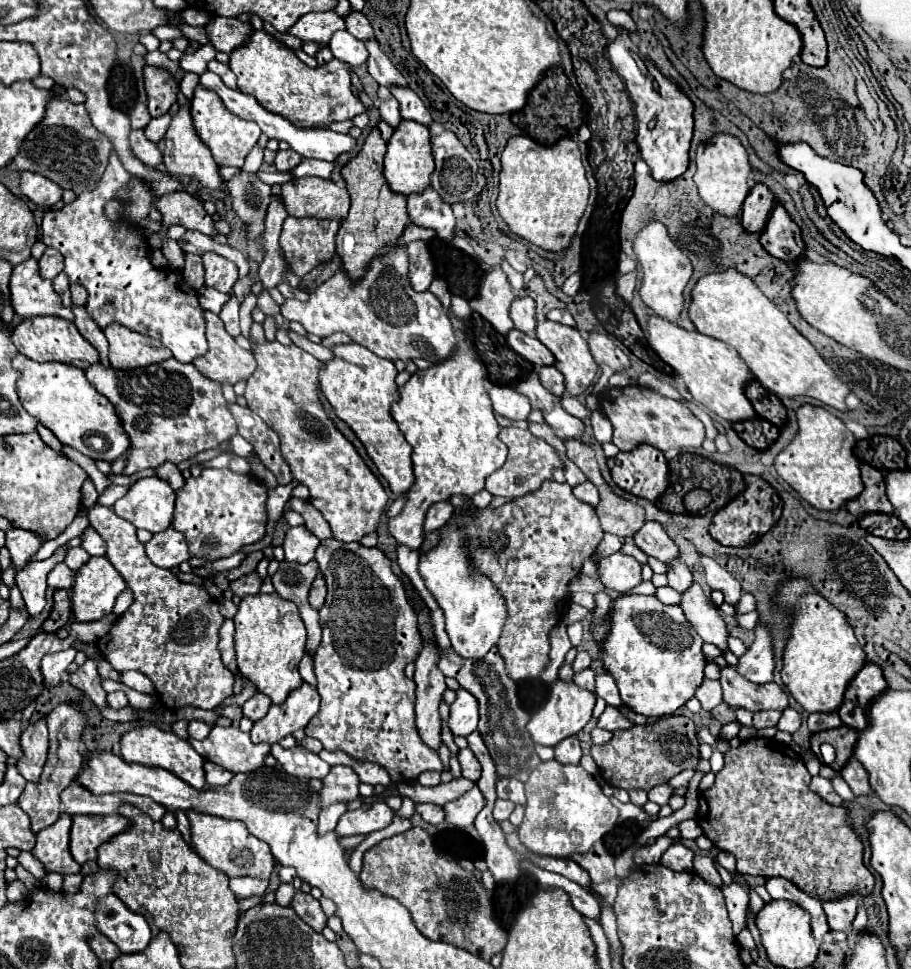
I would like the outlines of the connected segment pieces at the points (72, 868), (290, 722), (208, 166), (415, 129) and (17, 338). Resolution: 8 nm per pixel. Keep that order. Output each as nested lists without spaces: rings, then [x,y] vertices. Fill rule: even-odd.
[[[62,812],[52,826],[36,834],[36,846],[32,854],[46,866],[48,872],[74,874],[80,870],[80,864],[72,858],[70,846],[68,846],[70,826],[72,826],[72,816]]]
[[[304,682],[288,696],[284,704],[280,706],[272,704],[268,714],[254,722],[254,728],[250,732],[252,742],[276,744],[288,734],[294,734],[296,730],[304,728],[310,722],[310,718],[318,712],[318,704],[320,704],[320,696],[316,688]]]
[[[184,104],[180,108],[180,112],[172,118],[172,124],[164,136],[166,140],[166,148],[164,148],[164,166],[166,172],[172,176],[192,176],[196,178],[200,184],[204,184],[206,188],[224,190],[224,178],[218,172],[218,164],[212,158],[212,152],[196,138],[196,132],[192,130],[192,118],[188,118],[188,104]]]
[[[402,120],[398,128],[394,128],[394,134],[390,136],[388,150],[384,156],[384,176],[390,188],[404,196],[412,192],[422,192],[430,184],[432,170],[434,170],[434,158],[432,158],[432,144],[430,144],[430,128],[420,122]]]
[[[58,316],[26,318],[10,330],[10,338],[20,354],[24,354],[36,362],[56,362],[58,360],[58,362],[74,364],[82,370],[98,362],[98,354],[96,354],[94,346],[82,338],[82,334],[76,330],[74,322],[62,320]]]

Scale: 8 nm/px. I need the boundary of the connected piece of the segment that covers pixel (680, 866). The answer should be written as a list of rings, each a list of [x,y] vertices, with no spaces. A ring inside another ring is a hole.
[[[672,844],[660,860],[664,866],[676,870],[676,872],[688,872],[694,866],[694,852],[686,848],[684,844]]]

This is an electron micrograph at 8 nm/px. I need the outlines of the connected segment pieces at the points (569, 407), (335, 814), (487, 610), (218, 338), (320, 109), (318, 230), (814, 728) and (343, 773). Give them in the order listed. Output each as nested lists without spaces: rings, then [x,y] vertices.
[[[564,394],[564,396],[560,398],[560,404],[562,404],[562,408],[564,408],[568,414],[572,414],[572,416],[576,416],[576,418],[580,418],[580,420],[584,420],[584,418],[590,416],[590,412],[586,410],[586,406],[584,406],[578,398],[574,398],[574,396]]]
[[[330,806],[328,810],[322,810],[320,812],[320,818],[318,818],[318,834],[328,834],[336,828],[336,822],[338,818],[348,810],[348,806]]]
[[[462,496],[462,498],[466,504],[454,508],[452,518],[438,530],[440,538],[436,546],[432,546],[426,552],[420,550],[418,572],[426,582],[426,588],[432,592],[432,596],[436,598],[438,606],[444,612],[446,632],[450,636],[452,650],[462,658],[478,660],[484,658],[492,646],[498,644],[502,630],[508,622],[508,606],[496,584],[474,566],[474,560],[468,554],[470,538],[464,532],[466,526],[464,522],[476,520],[478,508],[474,506],[470,496]]]
[[[204,310],[204,322],[208,352],[196,358],[192,364],[204,376],[222,384],[236,384],[240,380],[248,380],[256,370],[254,354],[236,344],[236,340],[224,330],[222,320],[214,312]]]
[[[252,28],[248,42],[230,52],[228,66],[236,74],[238,88],[244,94],[252,94],[266,110],[292,118],[292,122],[300,122],[302,126],[324,126],[364,112],[364,104],[350,90],[350,66],[346,62],[334,58],[328,64],[310,68],[268,30]]]
[[[288,216],[280,234],[280,248],[290,262],[290,270],[302,278],[318,264],[330,260],[338,228],[340,222],[336,220]]]
[[[816,712],[816,714],[808,716],[808,728],[810,728],[810,732],[820,732],[820,730],[838,728],[838,726],[842,726],[838,712],[832,712],[832,714]]]
[[[332,766],[328,776],[322,780],[322,790],[318,792],[320,796],[320,808],[328,808],[330,804],[344,802],[350,804],[360,798],[358,792],[358,776],[350,766]]]

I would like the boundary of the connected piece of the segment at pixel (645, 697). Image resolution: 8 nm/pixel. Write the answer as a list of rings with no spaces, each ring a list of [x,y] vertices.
[[[624,594],[612,602],[608,622],[610,630],[606,632],[606,638],[598,642],[600,662],[604,672],[616,680],[622,702],[630,710],[644,716],[666,716],[674,714],[680,706],[686,704],[688,698],[694,696],[704,678],[706,656],[702,654],[702,638],[696,634],[696,630],[692,630],[692,626],[688,626],[680,606],[664,606],[656,596]]]

